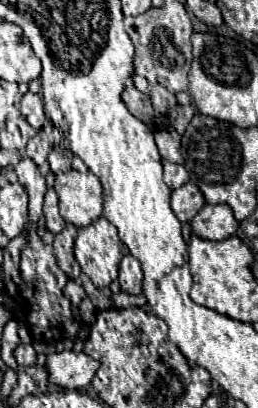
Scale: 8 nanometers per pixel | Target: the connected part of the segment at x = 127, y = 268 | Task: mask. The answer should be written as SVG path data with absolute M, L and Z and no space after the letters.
M129 253L123 257L119 265L119 283L121 291L129 295L141 295L141 283L143 283L143 271L139 261Z

